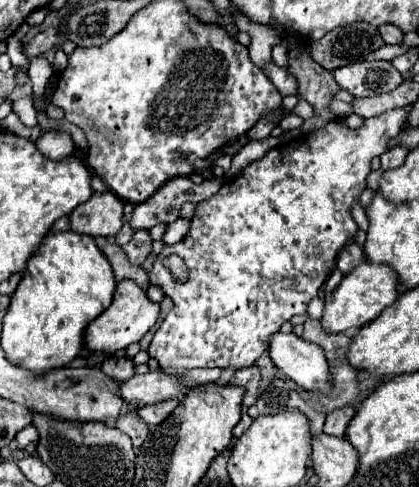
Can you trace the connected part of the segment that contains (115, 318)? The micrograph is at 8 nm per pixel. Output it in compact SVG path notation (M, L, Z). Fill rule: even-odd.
M121 280L117 284L113 304L97 320L91 322L91 328L87 328L87 334L85 334L87 348L97 352L125 350L129 344L139 342L155 326L159 314L161 314L161 306L149 300L147 292L139 288L139 284L133 284L133 280Z

